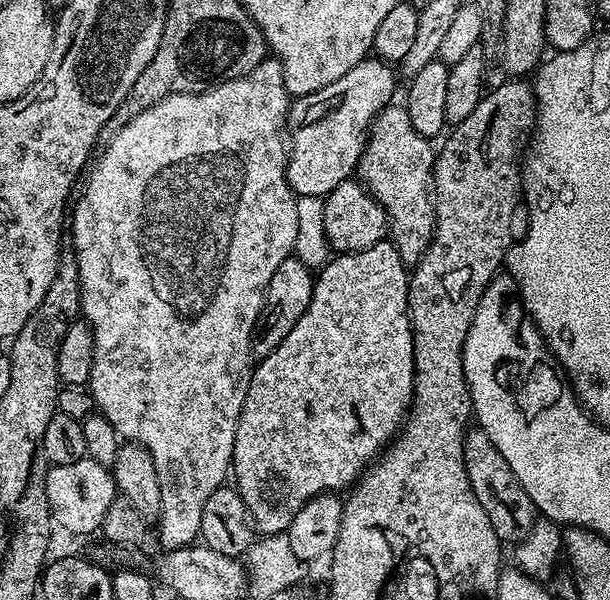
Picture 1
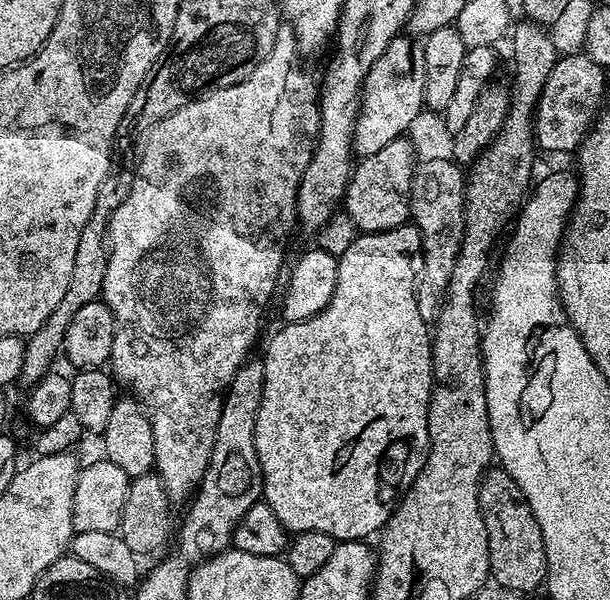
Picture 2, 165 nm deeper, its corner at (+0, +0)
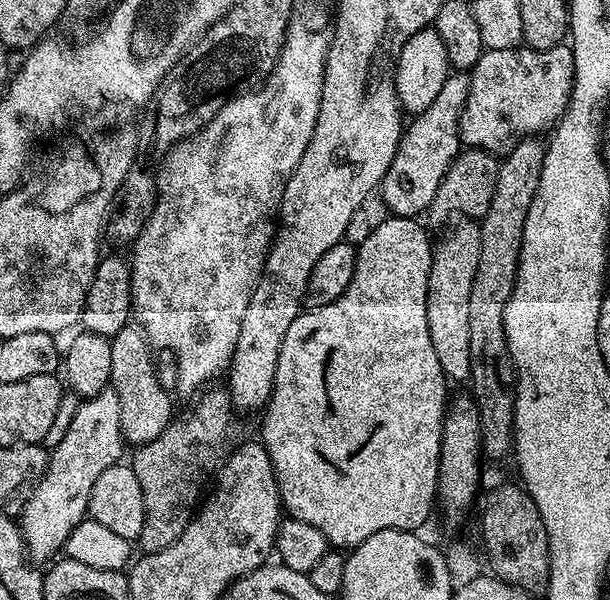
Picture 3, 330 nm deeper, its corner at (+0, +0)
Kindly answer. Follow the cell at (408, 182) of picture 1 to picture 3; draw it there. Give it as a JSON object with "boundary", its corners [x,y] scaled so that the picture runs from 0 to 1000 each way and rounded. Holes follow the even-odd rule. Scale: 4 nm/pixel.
{"boundary":[[[761,363],[752,368],[754,373],[743,387],[734,387],[720,402],[713,402],[708,415],[708,448],[702,458],[702,495],[698,497],[698,537],[705,543],[705,570],[711,570],[711,590],[718,590],[718,603],[725,610],[730,628],[736,635],[761,633],[761,637],[772,635],[774,625],[770,623],[770,477],[777,477],[777,455],[784,452],[784,423],[790,418],[790,403],[787,402],[787,377],[779,365]]]}

